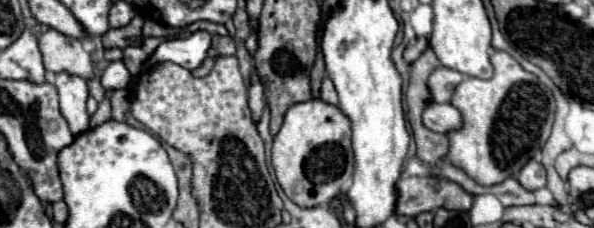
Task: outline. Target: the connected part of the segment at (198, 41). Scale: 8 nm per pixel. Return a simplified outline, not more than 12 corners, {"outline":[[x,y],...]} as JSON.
{"outline":[[209,32],[163,42],[149,62],[195,70],[211,48]]}

